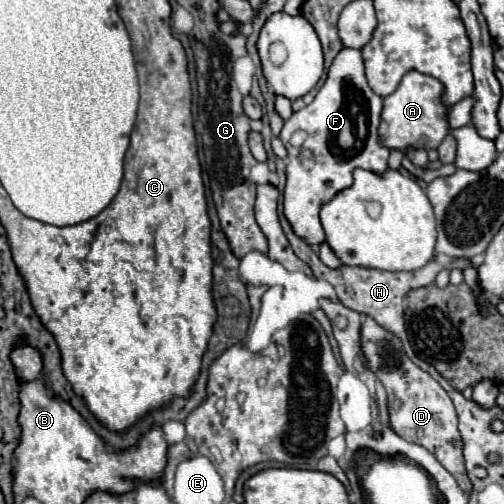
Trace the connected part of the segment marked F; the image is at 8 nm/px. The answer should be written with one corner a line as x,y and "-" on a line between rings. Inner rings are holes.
343,47
333,59
327,79
313,103
309,103
301,111
295,111
291,119
285,121
279,135
287,149
287,185
283,207
285,217
293,225
293,231
303,241
311,245
325,241
317,209
321,209
321,201
329,201
329,197
333,197
337,189
345,189
345,185
353,181
353,169
363,167
373,169
375,173
387,169
389,149
383,147
377,137
381,109
383,99
367,85
361,51
-
299,129
307,133
307,139
301,147
293,147
289,139

